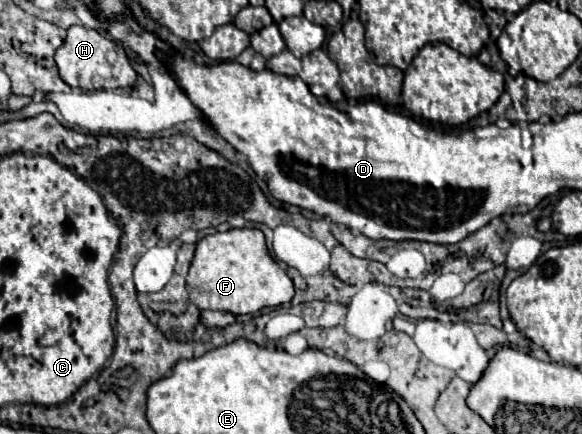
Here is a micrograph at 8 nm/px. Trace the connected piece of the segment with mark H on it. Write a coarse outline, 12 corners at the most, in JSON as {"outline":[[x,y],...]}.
{"outline":[[71,26],[55,52],[59,76],[81,90],[131,88],[125,48]]}

